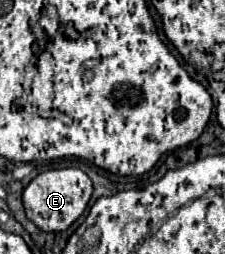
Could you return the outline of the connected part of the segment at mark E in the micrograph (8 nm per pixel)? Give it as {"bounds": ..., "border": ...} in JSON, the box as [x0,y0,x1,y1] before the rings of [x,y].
{"bounds":[23,168,93,232],"border":[[[59,168],[47,170],[35,176],[23,190],[23,206],[27,218],[45,232],[63,232],[67,230],[87,208],[93,186],[89,176],[79,168]]]}

